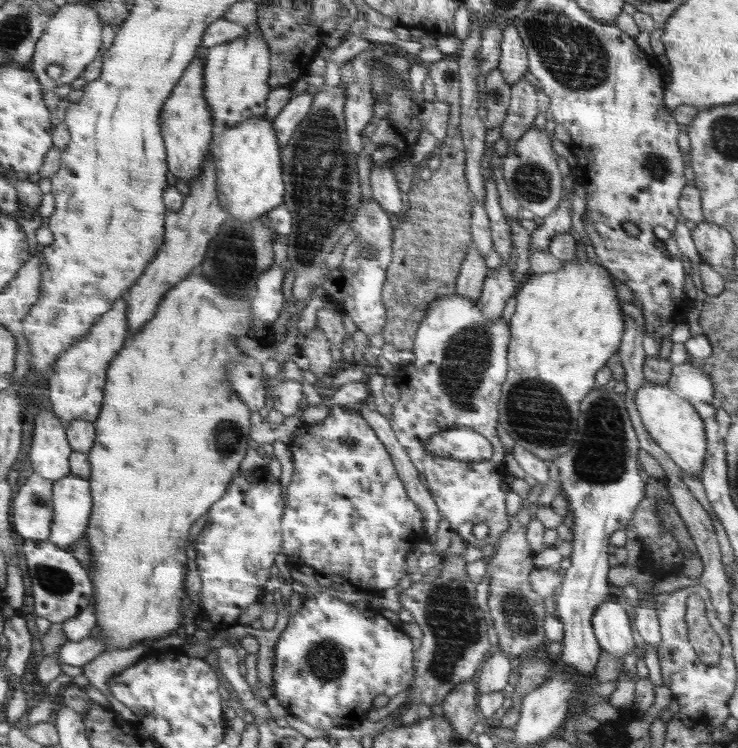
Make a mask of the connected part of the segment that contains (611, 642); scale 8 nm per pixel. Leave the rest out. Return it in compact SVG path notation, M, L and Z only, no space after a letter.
M613 599L603 602L595 610L592 622L602 652L624 657L635 647L630 619L620 603Z

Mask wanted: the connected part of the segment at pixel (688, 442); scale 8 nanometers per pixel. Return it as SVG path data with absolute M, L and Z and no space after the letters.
M644 380L642 387L634 395L634 404L640 413L640 420L649 436L666 454L689 476L701 478L708 457L706 427L698 411L691 402L686 401L666 385L648 383Z

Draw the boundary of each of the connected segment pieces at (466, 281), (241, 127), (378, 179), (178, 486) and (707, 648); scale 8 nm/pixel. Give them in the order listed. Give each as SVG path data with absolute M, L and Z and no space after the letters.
M472 244L459 273L456 291L458 294L468 297L473 303L478 303L483 289L483 282L487 276L486 270L488 268L484 260L479 248Z
M264 114L216 131L214 135L210 152L217 170L219 198L231 218L250 222L283 204L285 184L280 142L273 125Z
M372 162L370 182L373 199L387 210L388 214L396 214L402 210L400 190L390 168L380 168Z
M200 270L192 274L192 278L184 278L176 290L170 290L159 302L159 308L156 309L156 318L144 326L126 346L126 350L120 350L118 356L110 362L108 366L108 382L104 390L104 402L100 410L100 422L94 421L96 432L95 441L90 452L91 473L89 482L91 483L91 497L96 494L96 514L91 513L90 524L87 526L87 543L91 550L91 570L90 578L94 582L94 599L90 605L95 612L97 625L102 628L97 638L102 638L102 642L107 646L106 650L131 648L133 643L143 640L154 640L157 642L166 636L170 636L176 628L180 628L180 598L187 597L188 578L188 534L192 534L192 526L208 514L214 502L218 502L226 493L228 485L232 478L240 474L242 462L248 454L248 442L252 440L252 409L234 394L232 386L228 384L228 374L226 366L240 356L240 350L236 348L236 338L250 335L253 332L251 325L251 300L245 299L242 295L232 295L229 297L226 291L219 286L214 286L211 280L206 280L200 276Z
M692 594L686 599L684 621L687 626L687 638L699 659L707 665L720 662L722 640L712 629L706 616L705 602L699 594Z

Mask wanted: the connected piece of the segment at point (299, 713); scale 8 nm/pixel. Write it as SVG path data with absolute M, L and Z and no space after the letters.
M327 592L317 593L314 596L308 594L308 598L302 603L298 613L290 617L287 627L282 632L274 648L275 665L273 666L273 682L271 685L273 694L280 706L284 706L289 714L297 716L300 720L310 724L310 726L326 731L332 726L350 727L354 720L362 720L366 716L366 712L372 708L372 700L374 700L375 696L386 695L387 697L393 697L410 686L412 678L415 678L415 668L412 668L412 662L415 662L412 654L415 654L415 652L412 648L414 648L414 644L406 636L406 633L398 632L390 621L380 616L380 612L377 609L356 603L348 604L348 602L342 602L341 599L334 598Z

